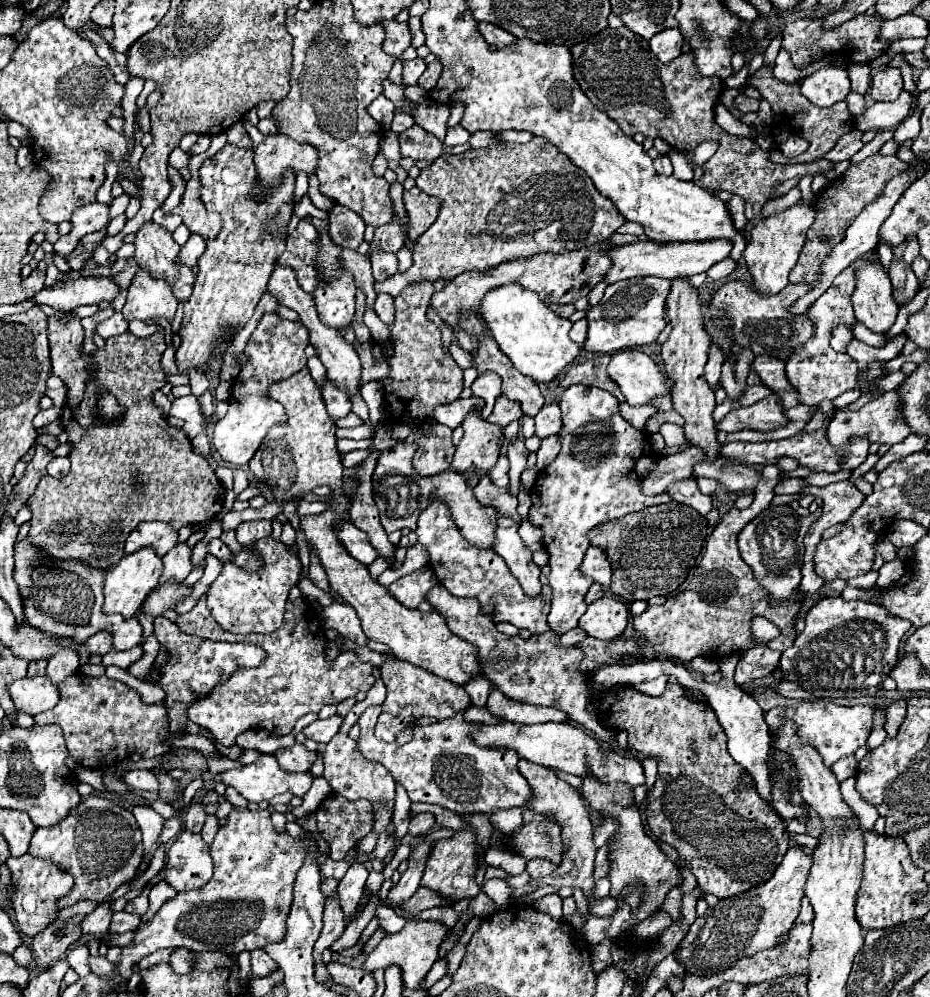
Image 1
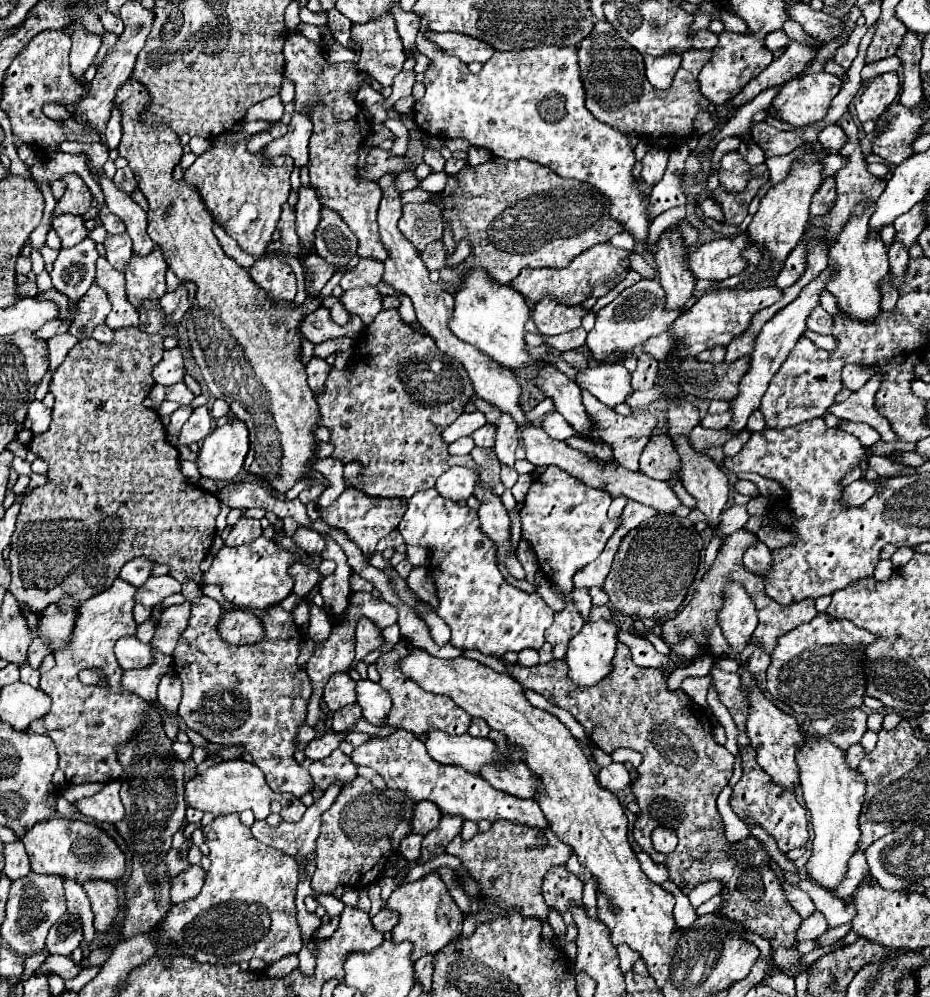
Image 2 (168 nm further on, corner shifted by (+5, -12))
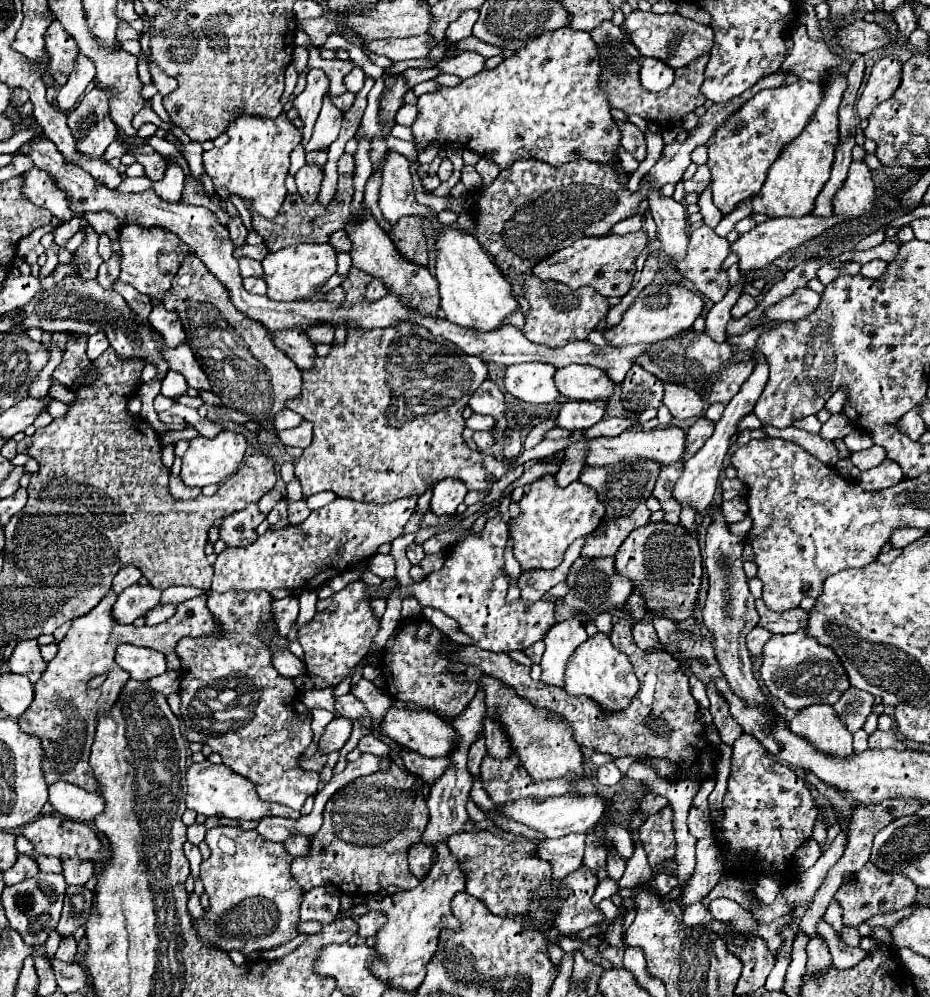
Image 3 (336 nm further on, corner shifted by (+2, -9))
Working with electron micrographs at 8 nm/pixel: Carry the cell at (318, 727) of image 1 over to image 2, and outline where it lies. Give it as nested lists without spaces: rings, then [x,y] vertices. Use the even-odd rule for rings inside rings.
[[[328,733],[320,739],[314,739],[306,745],[306,757],[310,757],[312,761],[318,761],[318,759],[324,759],[328,757],[334,749],[338,749],[338,745],[344,741],[344,733]]]

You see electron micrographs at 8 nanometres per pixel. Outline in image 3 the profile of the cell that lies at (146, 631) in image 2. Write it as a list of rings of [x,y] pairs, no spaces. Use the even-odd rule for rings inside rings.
[[[159,604],[149,612],[149,616],[145,616],[145,624],[157,626],[157,624],[165,622],[167,618],[171,618],[171,614],[175,614],[175,604]]]

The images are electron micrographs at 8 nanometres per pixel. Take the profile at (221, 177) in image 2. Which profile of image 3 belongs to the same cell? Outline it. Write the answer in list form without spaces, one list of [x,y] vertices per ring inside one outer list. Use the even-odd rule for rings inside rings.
[[[279,114],[273,120],[261,116],[241,116],[229,124],[227,134],[229,142],[225,146],[203,152],[207,176],[213,180],[215,188],[225,188],[227,194],[249,200],[253,212],[273,220],[287,196],[285,178],[289,172],[289,154],[301,142],[301,132],[287,120],[285,114]]]

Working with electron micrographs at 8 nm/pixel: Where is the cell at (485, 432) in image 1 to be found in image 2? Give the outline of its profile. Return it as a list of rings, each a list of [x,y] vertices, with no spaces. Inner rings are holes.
[[[450,467],[438,481],[436,491],[450,501],[466,501],[474,491],[474,471],[466,467]]]

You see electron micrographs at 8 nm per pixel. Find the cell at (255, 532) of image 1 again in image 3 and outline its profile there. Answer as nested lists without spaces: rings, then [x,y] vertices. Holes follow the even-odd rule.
[[[257,504],[247,506],[245,510],[233,512],[221,524],[221,540],[227,546],[247,546],[257,538],[255,528],[265,520],[265,514],[259,512]]]

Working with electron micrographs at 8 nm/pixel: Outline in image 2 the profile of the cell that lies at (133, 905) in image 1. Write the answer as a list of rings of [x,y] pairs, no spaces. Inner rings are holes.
[[[84,881],[82,883],[86,897],[90,899],[94,911],[94,927],[100,933],[112,929],[114,919],[118,915],[118,897],[116,887],[110,881]]]

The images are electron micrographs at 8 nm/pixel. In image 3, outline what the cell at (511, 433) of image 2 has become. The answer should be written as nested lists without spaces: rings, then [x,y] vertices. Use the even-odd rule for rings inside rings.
[[[487,378],[471,396],[469,406],[473,408],[473,412],[483,412],[495,418],[495,432],[503,434],[507,432],[507,404],[505,404],[505,396],[499,390],[499,386]]]

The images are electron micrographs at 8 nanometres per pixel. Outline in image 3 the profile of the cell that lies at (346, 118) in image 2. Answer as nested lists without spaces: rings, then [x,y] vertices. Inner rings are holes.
[[[365,204],[361,208],[363,208],[361,218],[351,216],[345,222],[345,230],[353,242],[353,250],[351,250],[353,266],[375,278],[383,278],[387,282],[387,286],[391,286],[391,292],[397,294],[407,306],[411,306],[419,314],[437,314],[439,292],[437,292],[437,282],[433,282],[431,272],[423,266],[411,266],[411,262],[405,262],[405,258],[401,258],[401,254],[397,254],[397,248],[393,246],[389,232],[385,232],[377,224],[375,216],[371,214],[371,210]]]

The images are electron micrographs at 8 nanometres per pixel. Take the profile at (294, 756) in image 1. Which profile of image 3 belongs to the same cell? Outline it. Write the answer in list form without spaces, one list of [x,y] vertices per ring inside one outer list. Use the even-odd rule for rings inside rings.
[[[209,592],[209,600],[207,600],[207,608],[217,624],[217,634],[211,634],[211,636],[199,636],[199,638],[191,638],[191,636],[185,636],[181,638],[181,644],[175,646],[175,654],[181,658],[181,670],[179,670],[179,676],[181,676],[181,688],[179,688],[179,696],[181,696],[181,716],[185,718],[183,722],[183,734],[189,742],[201,742],[201,744],[209,744],[213,748],[213,752],[219,752],[221,758],[223,758],[223,764],[229,766],[231,770],[235,770],[237,774],[249,778],[255,786],[257,786],[257,794],[263,798],[263,800],[273,800],[273,802],[279,802],[279,804],[285,804],[293,810],[299,810],[305,802],[307,796],[315,794],[317,792],[317,786],[319,786],[319,774],[317,772],[307,772],[299,766],[299,758],[301,758],[301,752],[311,744],[313,740],[313,730],[311,730],[311,720],[313,720],[313,714],[311,710],[301,702],[301,690],[293,684],[293,678],[287,678],[287,676],[281,676],[277,672],[277,668],[273,666],[273,652],[271,648],[265,644],[263,640],[263,630],[269,628],[273,632],[273,638],[271,642],[283,650],[287,650],[287,638],[279,636],[277,632],[277,624],[275,624],[275,618],[273,618],[273,612],[271,612],[271,604],[273,604],[273,596],[269,592],[225,592],[225,594],[217,594],[217,592]]]

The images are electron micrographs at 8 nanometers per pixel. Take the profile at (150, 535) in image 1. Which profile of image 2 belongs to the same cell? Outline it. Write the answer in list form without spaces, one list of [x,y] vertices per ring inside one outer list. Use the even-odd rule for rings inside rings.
[[[132,559],[132,561],[128,561],[124,567],[122,567],[122,571],[120,571],[120,577],[122,579],[126,579],[130,585],[142,585],[148,577],[150,577],[150,571],[152,571],[152,567],[154,567],[154,563],[150,563],[150,561],[142,561],[142,559]]]

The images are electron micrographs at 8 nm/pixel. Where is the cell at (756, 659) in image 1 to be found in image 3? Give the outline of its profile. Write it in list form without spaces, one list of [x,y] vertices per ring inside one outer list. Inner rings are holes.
[[[755,626],[749,634],[747,634],[747,648],[753,656],[761,656],[761,650],[765,646],[765,642],[771,638],[773,634],[769,634],[769,630],[761,628],[761,626]]]

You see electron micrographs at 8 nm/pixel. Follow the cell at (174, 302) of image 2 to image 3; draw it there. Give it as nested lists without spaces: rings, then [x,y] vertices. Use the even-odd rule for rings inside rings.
[[[163,302],[153,306],[153,310],[149,314],[149,322],[155,330],[159,330],[163,334],[163,338],[169,346],[177,346],[185,340],[185,330],[183,330],[183,324],[179,320],[179,314],[165,310]]]

